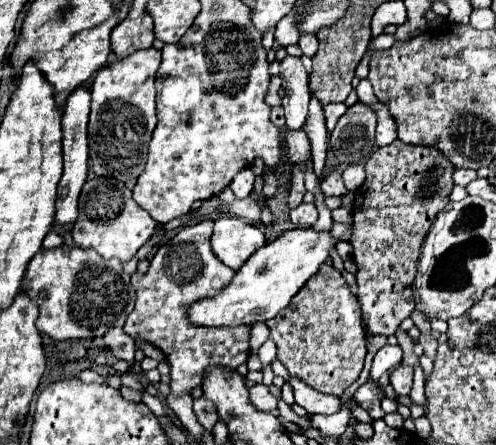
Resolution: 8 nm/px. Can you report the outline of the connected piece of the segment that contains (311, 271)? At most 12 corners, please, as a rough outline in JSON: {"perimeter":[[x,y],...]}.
{"perimeter":[[284,232],[250,256],[194,326],[252,326],[284,310],[336,240]]}

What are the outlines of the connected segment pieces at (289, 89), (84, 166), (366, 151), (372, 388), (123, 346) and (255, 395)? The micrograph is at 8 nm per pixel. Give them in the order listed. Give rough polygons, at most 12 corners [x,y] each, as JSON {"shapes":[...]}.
{"shapes":[[[300,58],[280,62],[286,126],[302,130],[308,116],[308,72]],[[78,86],[62,112],[64,174],[54,230],[72,230],[88,174],[92,96]],[[356,102],[330,134],[344,164],[364,164],[374,150],[376,114]],[[368,380],[354,402],[362,406],[372,420],[384,418],[380,408],[378,384]],[[122,328],[104,334],[104,346],[112,356],[134,362],[134,338]],[[264,384],[252,386],[252,404],[262,412],[276,408]]]}

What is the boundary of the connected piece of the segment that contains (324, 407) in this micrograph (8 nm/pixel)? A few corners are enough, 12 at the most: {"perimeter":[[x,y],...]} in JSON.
{"perimeter":[[288,376],[296,404],[312,414],[342,408],[338,396],[322,394],[296,376]]}

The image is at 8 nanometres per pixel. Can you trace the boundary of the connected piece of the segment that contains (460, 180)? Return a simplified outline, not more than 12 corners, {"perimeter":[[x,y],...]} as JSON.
{"perimeter":[[454,170],[454,184],[468,186],[476,178],[474,170]]}

